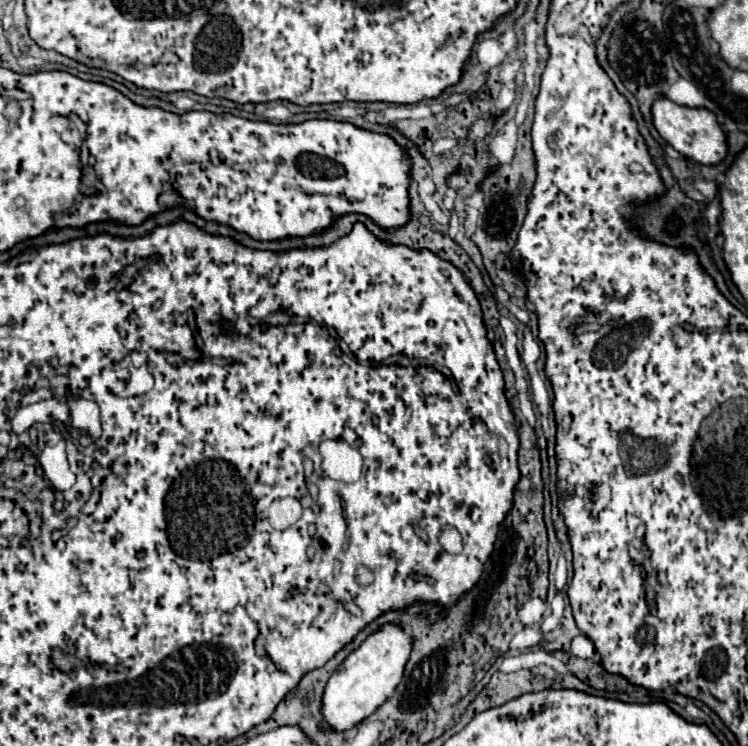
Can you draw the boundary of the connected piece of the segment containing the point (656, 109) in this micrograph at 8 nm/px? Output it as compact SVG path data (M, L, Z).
M661 98L653 102L653 124L659 134L681 154L699 162L699 164L721 164L727 158L727 134L721 130L717 116L705 108L687 108L671 102L669 98Z

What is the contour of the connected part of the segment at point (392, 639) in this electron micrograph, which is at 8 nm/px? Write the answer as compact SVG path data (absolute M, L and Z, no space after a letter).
M383 624L377 632L367 636L363 644L353 650L333 672L323 694L323 716L327 724L337 730L349 730L367 716L371 716L397 688L409 662L415 638L397 624Z

